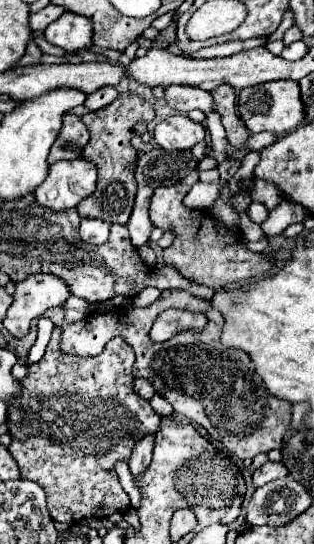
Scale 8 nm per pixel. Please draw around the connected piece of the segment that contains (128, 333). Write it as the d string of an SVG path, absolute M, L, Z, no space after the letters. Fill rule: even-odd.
M167 289L149 307L129 309L127 321L123 309L113 309L111 313L93 311L77 323L67 323L64 313L63 307L52 308L44 313L44 317L51 319L62 329L59 344L62 351L75 355L99 355L111 337L123 337L133 347L137 357L133 363L133 377L147 379L155 387L155 391L173 405L175 413L207 429L207 433L215 441L219 441L229 455L235 455L239 459L253 459L259 453L283 447L285 433L291 423L291 403L279 401L277 397L273 397L271 401L271 395L267 393L267 389L263 389L263 383L259 381L251 359L243 351L227 349L221 345L219 335L223 329L223 315L219 313L219 309L213 307L211 301L195 297L183 289ZM169 307L205 311L209 325L203 333L193 335L185 331L165 343L153 343L149 339L149 329L157 315Z

